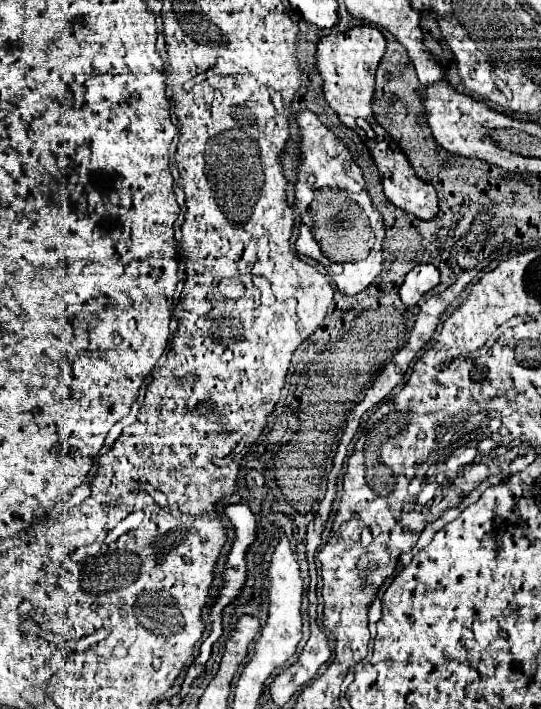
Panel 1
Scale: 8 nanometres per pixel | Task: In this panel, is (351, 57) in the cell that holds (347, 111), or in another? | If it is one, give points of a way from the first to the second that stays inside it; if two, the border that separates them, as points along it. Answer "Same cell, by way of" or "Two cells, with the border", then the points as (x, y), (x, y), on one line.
Same cell, by way of (344, 84)

